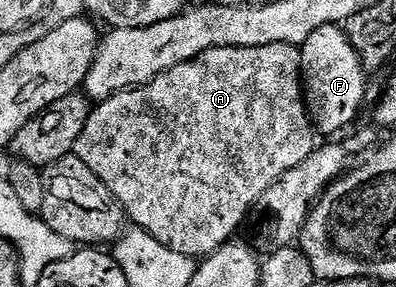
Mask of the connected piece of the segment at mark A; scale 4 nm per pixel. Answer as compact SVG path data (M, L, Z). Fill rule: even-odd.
M271 44L257 48L211 48L190 62L182 62L166 70L149 84L119 92L106 101L97 103L88 113L88 121L76 143L75 155L102 178L105 186L112 191L113 198L122 205L127 219L135 227L149 232L162 246L177 251L178 254L193 258L207 258L213 252L224 247L233 239L240 228L240 223L248 216L252 207L259 205L264 192L286 170L294 170L311 152L318 147L318 132L308 114L308 105L304 103L304 86L300 75L300 49L295 44Z

